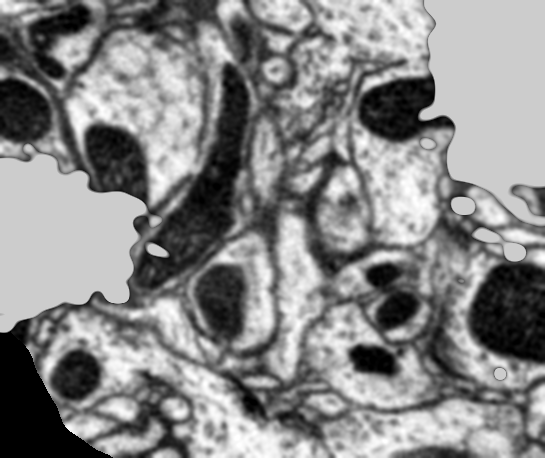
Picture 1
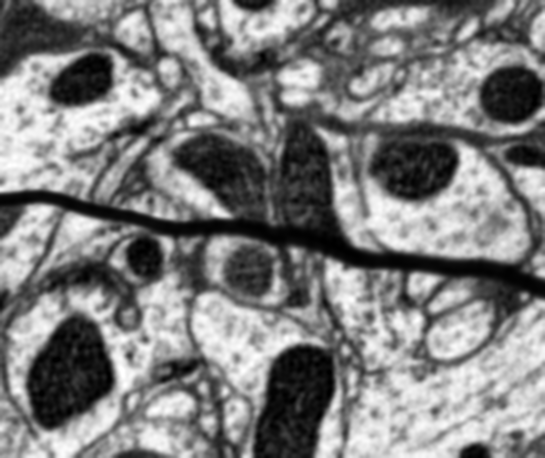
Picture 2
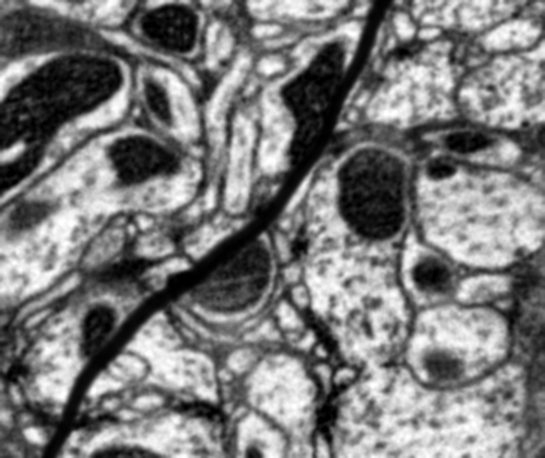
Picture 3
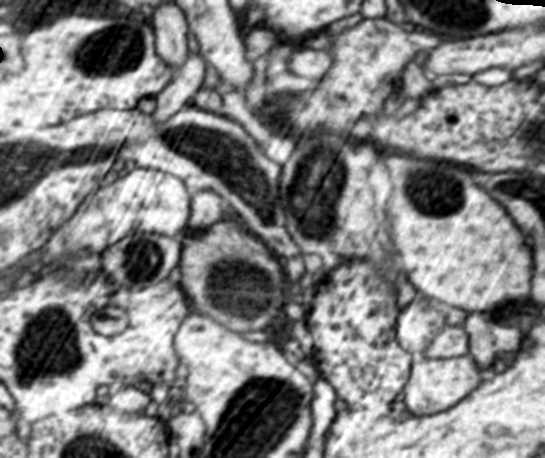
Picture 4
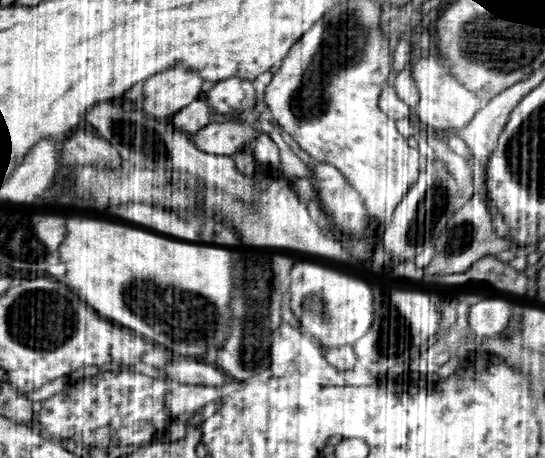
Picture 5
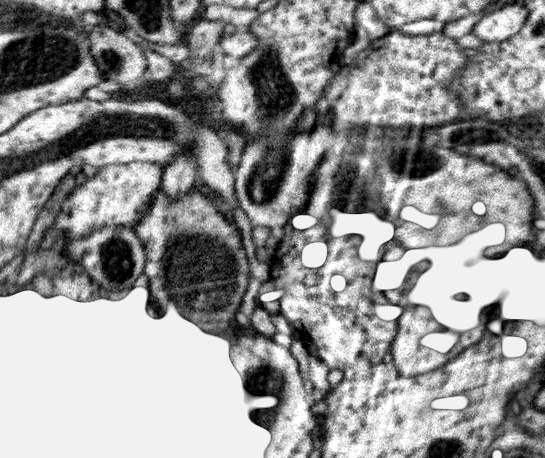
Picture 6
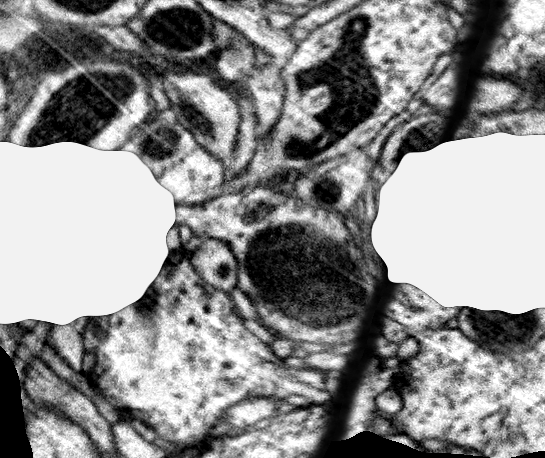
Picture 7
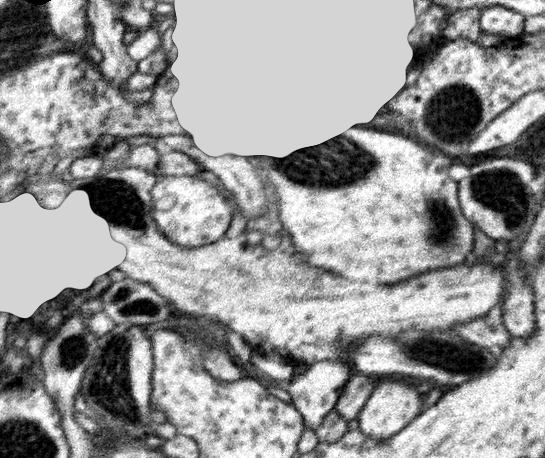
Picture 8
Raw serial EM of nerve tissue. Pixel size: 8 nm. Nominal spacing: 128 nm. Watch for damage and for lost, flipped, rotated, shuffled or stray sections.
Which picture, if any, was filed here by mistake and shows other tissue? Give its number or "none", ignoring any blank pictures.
none

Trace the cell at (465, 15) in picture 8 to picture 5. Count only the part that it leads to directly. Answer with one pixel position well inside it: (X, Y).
(9, 402)

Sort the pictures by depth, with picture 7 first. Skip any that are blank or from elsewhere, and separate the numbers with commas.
7, 3, 6, 4, 2, 1, 5, 8

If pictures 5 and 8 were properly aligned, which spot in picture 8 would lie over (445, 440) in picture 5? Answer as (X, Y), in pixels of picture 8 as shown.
(40, 124)

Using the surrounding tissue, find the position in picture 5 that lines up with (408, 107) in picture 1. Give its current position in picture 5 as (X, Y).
(320, 85)

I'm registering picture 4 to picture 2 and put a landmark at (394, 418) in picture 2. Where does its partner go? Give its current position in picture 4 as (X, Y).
(365, 457)

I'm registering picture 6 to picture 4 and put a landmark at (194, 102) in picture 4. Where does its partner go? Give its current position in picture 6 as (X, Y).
(152, 89)

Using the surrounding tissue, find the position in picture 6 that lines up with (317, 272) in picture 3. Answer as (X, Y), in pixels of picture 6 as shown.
(293, 277)

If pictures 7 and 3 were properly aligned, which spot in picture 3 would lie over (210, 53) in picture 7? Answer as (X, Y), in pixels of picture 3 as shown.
(191, 57)

